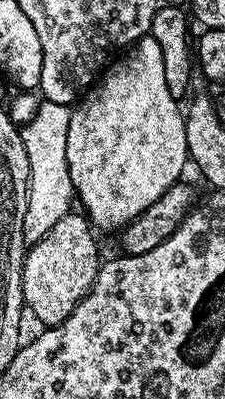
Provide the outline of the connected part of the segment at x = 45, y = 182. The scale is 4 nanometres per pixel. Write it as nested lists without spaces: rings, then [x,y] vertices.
[[[42,101],[20,131],[30,166],[25,220],[22,221],[24,245],[32,246],[37,240],[43,239],[50,228],[72,209],[75,197],[67,160],[71,111],[68,106]]]

